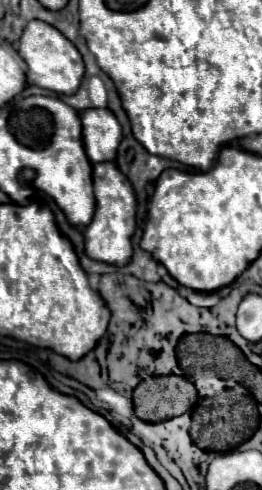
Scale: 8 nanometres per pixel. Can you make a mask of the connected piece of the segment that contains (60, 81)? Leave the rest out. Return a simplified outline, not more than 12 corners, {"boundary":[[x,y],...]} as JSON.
{"boundary":[[32,20],[18,52],[26,80],[74,94],[84,78],[76,46]]}

